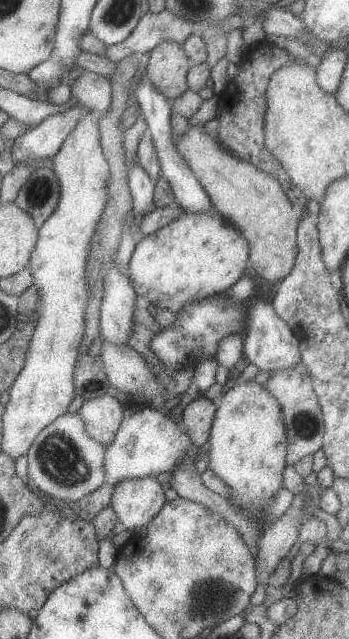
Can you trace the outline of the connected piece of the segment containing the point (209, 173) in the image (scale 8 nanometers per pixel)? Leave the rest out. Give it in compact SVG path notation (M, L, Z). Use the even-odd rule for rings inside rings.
M189 124L186 131L178 135L174 135L172 131L172 141L182 161L186 161L190 171L198 177L200 185L206 190L215 209L246 239L250 252L249 270L252 274L268 281L283 280L292 271L298 255L297 231L301 216L294 211L293 203L278 183L278 179L228 152L217 139L216 133L206 131L204 125Z

